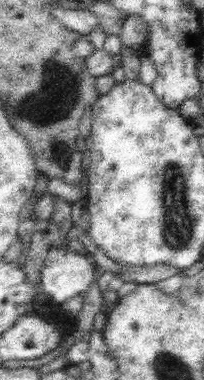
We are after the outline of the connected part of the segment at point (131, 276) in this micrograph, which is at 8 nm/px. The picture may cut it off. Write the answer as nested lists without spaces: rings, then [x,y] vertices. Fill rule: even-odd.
[[[114,260],[117,266],[117,272],[111,273],[111,276],[119,277],[123,282],[159,282],[169,278],[171,274],[177,274],[181,270],[171,264],[155,262],[155,264],[131,264],[130,262],[119,262]]]

